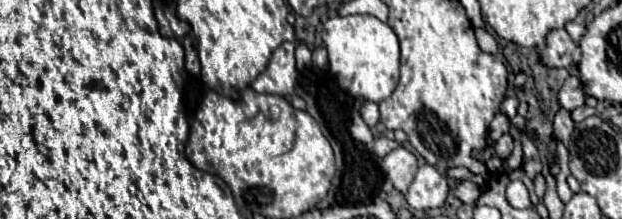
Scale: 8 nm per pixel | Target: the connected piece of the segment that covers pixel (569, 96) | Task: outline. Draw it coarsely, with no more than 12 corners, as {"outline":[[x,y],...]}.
{"outline":[[575,75],[559,91],[559,103],[567,111],[581,107],[587,93]]}

